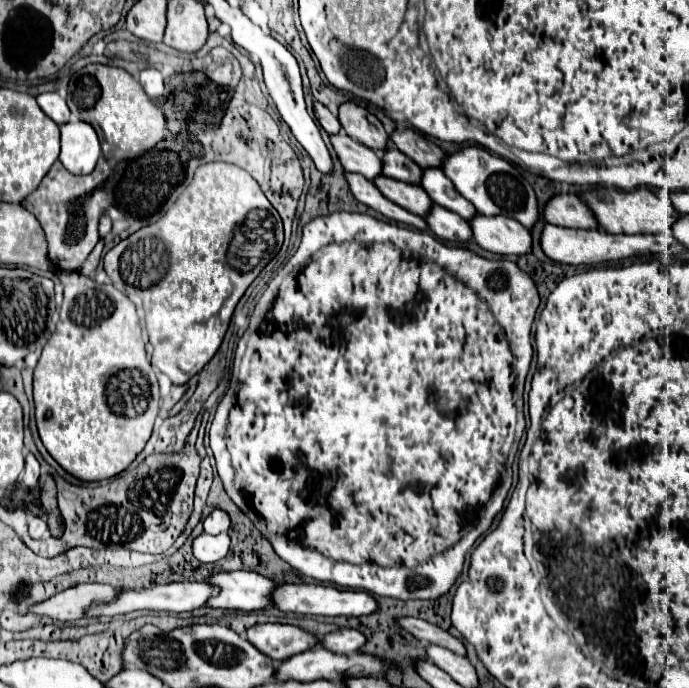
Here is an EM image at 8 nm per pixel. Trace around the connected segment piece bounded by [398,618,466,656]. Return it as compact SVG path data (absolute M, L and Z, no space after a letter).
M400 618L398 622L400 622L402 628L406 628L408 632L412 632L422 642L444 646L444 648L460 654L460 656L466 656L464 642L460 638L452 636L450 632L446 632L446 630L442 630L442 628L438 628L438 626L430 624L430 622L424 622L420 618Z

